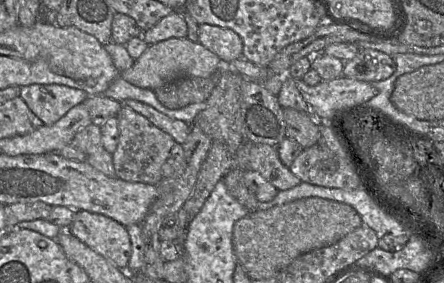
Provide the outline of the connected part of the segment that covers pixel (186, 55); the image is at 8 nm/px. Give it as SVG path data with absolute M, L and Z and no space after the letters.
M168 38L150 44L134 64L119 72L119 77L125 81L145 89L157 89L179 77L206 78L219 73L224 68L222 60L199 41L184 38Z

